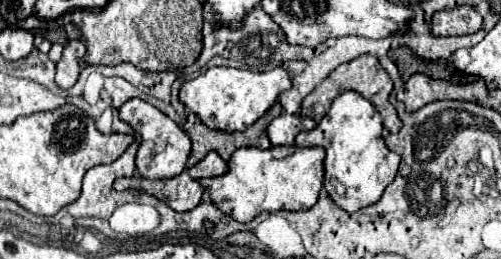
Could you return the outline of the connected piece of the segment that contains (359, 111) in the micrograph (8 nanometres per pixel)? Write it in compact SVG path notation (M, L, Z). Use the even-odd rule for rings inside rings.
M357 91L341 93L329 113L313 131L301 131L295 139L299 147L321 145L327 151L325 157L325 189L329 197L345 211L359 211L381 199L385 187L395 179L401 157L393 153L381 135L383 121L375 107Z

